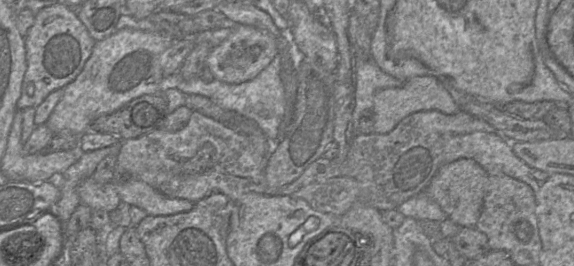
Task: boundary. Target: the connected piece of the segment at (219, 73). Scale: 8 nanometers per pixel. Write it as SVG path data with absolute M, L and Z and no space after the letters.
M248 25L235 26L227 39L212 48L205 60L205 69L216 80L240 84L255 78L278 53L276 40L265 31Z

